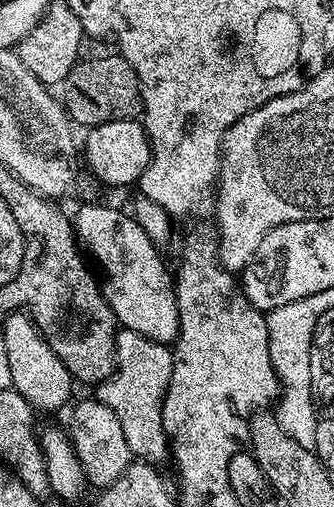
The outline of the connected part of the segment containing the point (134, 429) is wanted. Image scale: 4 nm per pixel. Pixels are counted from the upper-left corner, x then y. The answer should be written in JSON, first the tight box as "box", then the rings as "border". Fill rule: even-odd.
{"box":[94,329,174,465],"border":[[[127,329],[116,333],[116,370],[109,379],[99,384],[94,397],[114,411],[126,436],[126,445],[130,445],[137,460],[160,465],[170,455],[170,440],[164,432],[162,409],[164,394],[168,391],[168,382],[172,376],[174,351],[171,346],[156,343],[152,339],[139,335],[137,331]]]}

